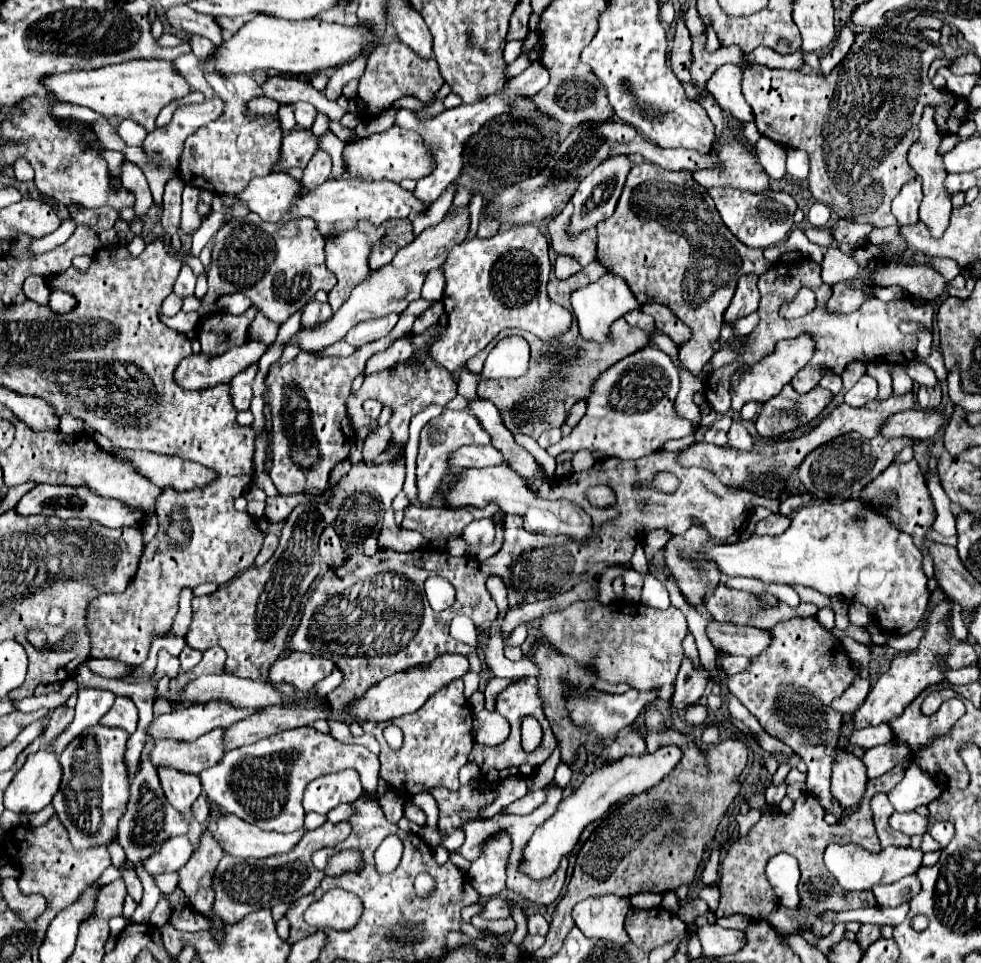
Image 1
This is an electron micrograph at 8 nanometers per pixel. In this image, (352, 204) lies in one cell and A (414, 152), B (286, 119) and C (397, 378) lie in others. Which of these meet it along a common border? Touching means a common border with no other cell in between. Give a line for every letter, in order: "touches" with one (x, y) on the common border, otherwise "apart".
A: touches (371, 180)
B: apart
C: apart

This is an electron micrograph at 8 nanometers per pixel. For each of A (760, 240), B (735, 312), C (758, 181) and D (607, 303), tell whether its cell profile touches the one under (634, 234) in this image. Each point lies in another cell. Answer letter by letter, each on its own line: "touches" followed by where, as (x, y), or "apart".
A: touches (715, 207)
B: touches (735, 290)
C: touches (698, 182)
D: touches (627, 285)

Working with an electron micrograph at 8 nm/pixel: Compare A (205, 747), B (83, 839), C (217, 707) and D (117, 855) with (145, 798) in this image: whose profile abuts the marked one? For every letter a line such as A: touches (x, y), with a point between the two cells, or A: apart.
A: touches (150, 757)
B: touches (124, 811)
C: touches (152, 736)
D: touches (121, 847)

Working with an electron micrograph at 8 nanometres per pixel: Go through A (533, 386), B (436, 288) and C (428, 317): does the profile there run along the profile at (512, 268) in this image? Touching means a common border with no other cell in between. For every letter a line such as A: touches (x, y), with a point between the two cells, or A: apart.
A: touches (545, 342)
B: touches (444, 284)
C: touches (443, 306)

